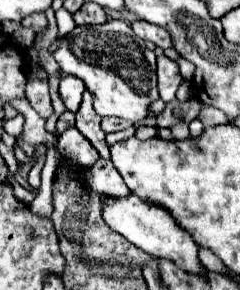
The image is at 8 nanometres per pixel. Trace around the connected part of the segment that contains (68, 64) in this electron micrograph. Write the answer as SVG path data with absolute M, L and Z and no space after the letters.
M109 20L97 26L75 26L75 30L59 40L57 50L51 52L63 74L77 76L85 82L87 90L93 94L93 106L99 116L117 116L131 120L139 126L147 116L147 106L159 98L157 92L157 74L155 74L155 52L151 52L143 40L133 36L133 30L123 20Z

